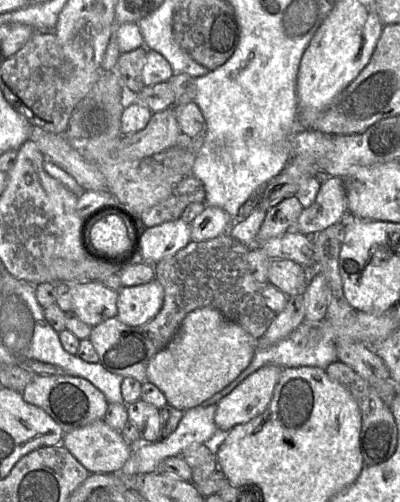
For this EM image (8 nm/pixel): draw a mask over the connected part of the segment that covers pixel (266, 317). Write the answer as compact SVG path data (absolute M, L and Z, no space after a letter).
M225 233L210 240L190 242L174 256L155 264L155 278L164 289L164 302L161 310L153 319L140 326L129 326L117 317L113 317L92 327L88 339L98 353L101 365L111 373L123 378L132 377L144 384L148 381L147 366L150 359L169 344L188 313L203 307L217 309L226 319L240 325L254 339L261 338L277 315L264 301L262 290L265 284L258 283L249 270L247 261L249 250L250 247L233 238L230 233Z

